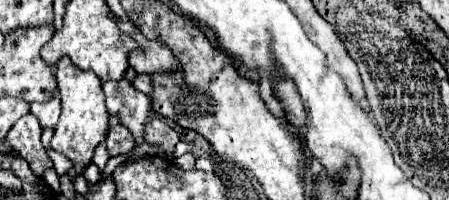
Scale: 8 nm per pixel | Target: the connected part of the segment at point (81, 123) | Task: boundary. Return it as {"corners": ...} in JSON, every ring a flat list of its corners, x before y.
{"corners":[[62,57,56,67,56,81,58,81,58,95,62,99,62,115,58,125,54,127,54,137,50,141,52,149,66,155,78,175,92,163,92,155,96,145,100,145,108,135,108,111,104,105,102,83,96,75,88,75,86,71,78,69,68,57]]}

